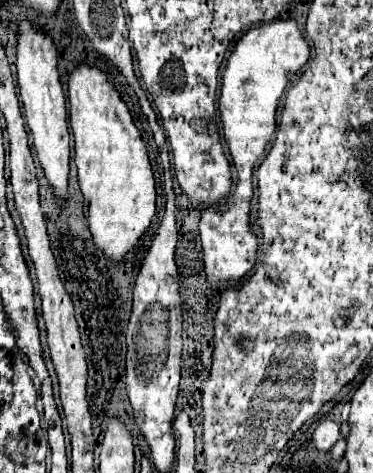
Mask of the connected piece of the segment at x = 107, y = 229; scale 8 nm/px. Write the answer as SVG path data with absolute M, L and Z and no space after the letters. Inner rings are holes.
M88 65L76 67L68 81L68 101L70 127L74 133L74 161L88 227L96 249L110 261L120 263L152 227L156 215L154 175L146 145L132 123L128 107L102 71Z

